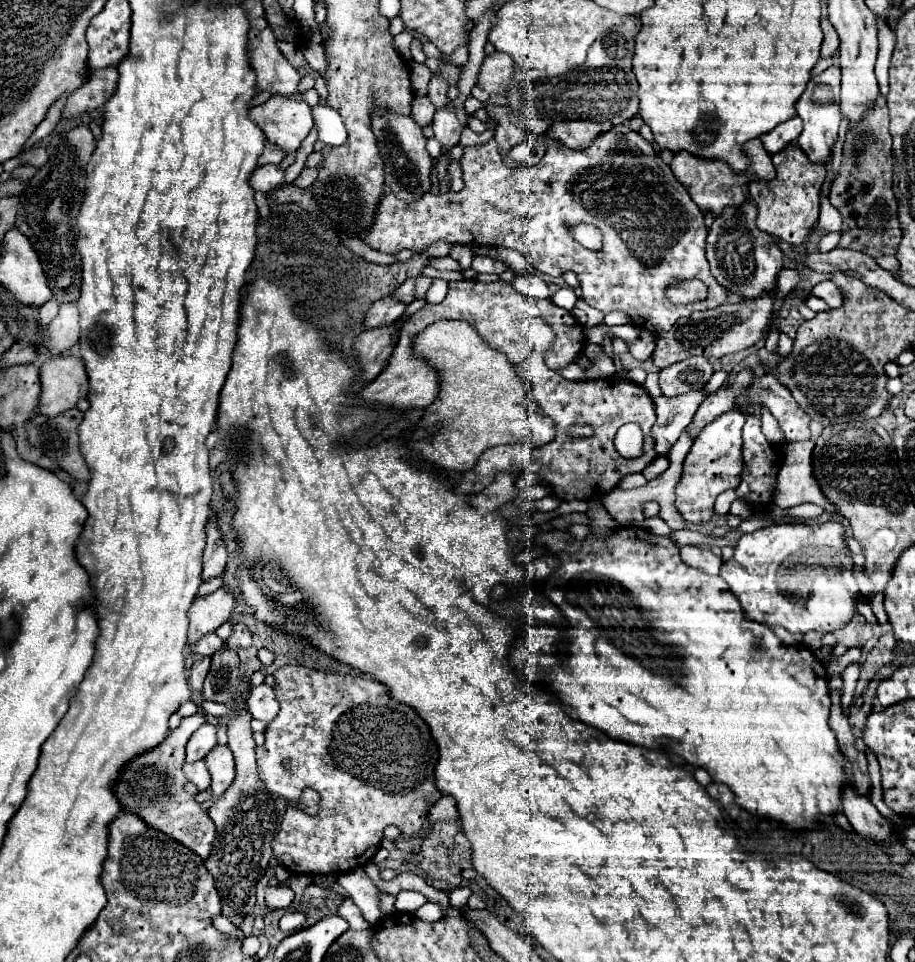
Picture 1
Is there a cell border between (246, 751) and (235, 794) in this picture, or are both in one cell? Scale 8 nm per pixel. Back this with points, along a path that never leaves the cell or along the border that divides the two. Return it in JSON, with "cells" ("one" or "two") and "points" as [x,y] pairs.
{"cells":"one","points":[[243,773]]}

